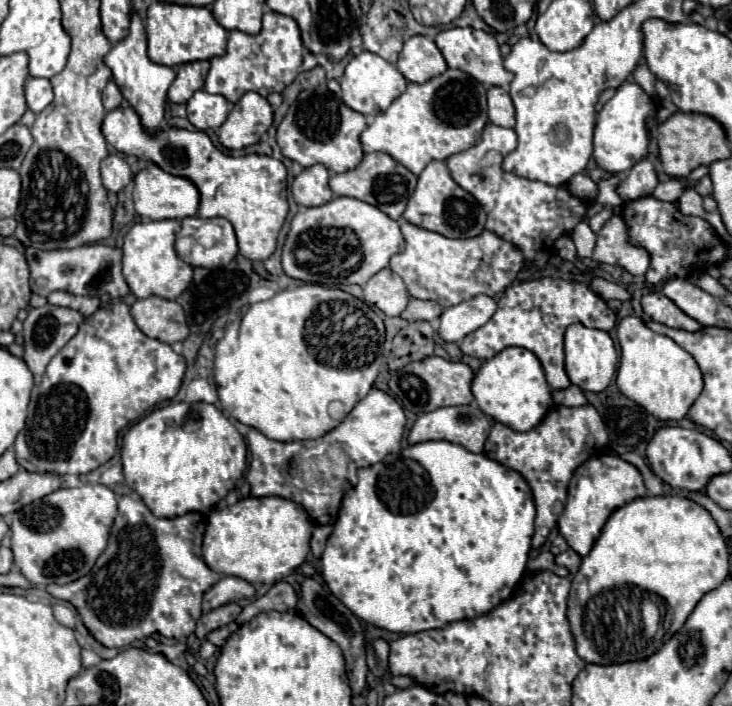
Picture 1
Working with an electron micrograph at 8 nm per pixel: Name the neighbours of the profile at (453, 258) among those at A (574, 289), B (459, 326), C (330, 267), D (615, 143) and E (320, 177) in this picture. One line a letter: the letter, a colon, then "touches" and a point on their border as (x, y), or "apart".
A: touches (506, 288)
B: touches (470, 299)
C: touches (404, 243)
D: apart
E: apart

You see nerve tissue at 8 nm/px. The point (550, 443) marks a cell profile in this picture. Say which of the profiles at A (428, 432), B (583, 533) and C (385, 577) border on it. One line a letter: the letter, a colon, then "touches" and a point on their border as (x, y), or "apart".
A: touches (487, 436)
B: touches (574, 472)
C: touches (526, 483)

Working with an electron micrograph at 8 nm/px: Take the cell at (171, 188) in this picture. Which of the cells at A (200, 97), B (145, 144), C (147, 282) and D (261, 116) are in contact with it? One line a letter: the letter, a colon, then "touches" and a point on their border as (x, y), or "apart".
A: apart
B: touches (182, 177)
C: touches (159, 219)
D: apart

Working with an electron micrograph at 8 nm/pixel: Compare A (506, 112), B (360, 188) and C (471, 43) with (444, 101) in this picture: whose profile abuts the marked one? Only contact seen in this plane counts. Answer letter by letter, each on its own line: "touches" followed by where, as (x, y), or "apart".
A: touches (487, 105)
B: touches (397, 161)
C: touches (470, 75)

